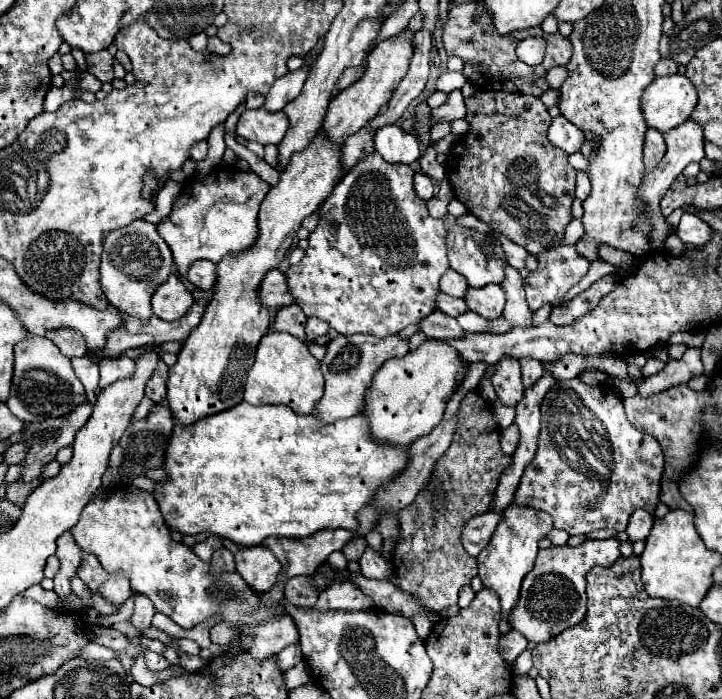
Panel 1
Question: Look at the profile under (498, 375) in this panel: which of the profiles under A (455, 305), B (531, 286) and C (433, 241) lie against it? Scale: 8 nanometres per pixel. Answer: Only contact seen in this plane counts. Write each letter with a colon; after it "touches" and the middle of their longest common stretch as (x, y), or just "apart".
A: apart
B: apart
C: apart

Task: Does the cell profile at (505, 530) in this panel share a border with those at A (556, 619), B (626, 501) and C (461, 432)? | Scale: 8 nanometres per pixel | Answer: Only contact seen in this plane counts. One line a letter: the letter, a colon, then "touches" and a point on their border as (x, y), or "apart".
A: touches (521, 584)
B: touches (537, 509)
C: touches (477, 565)

